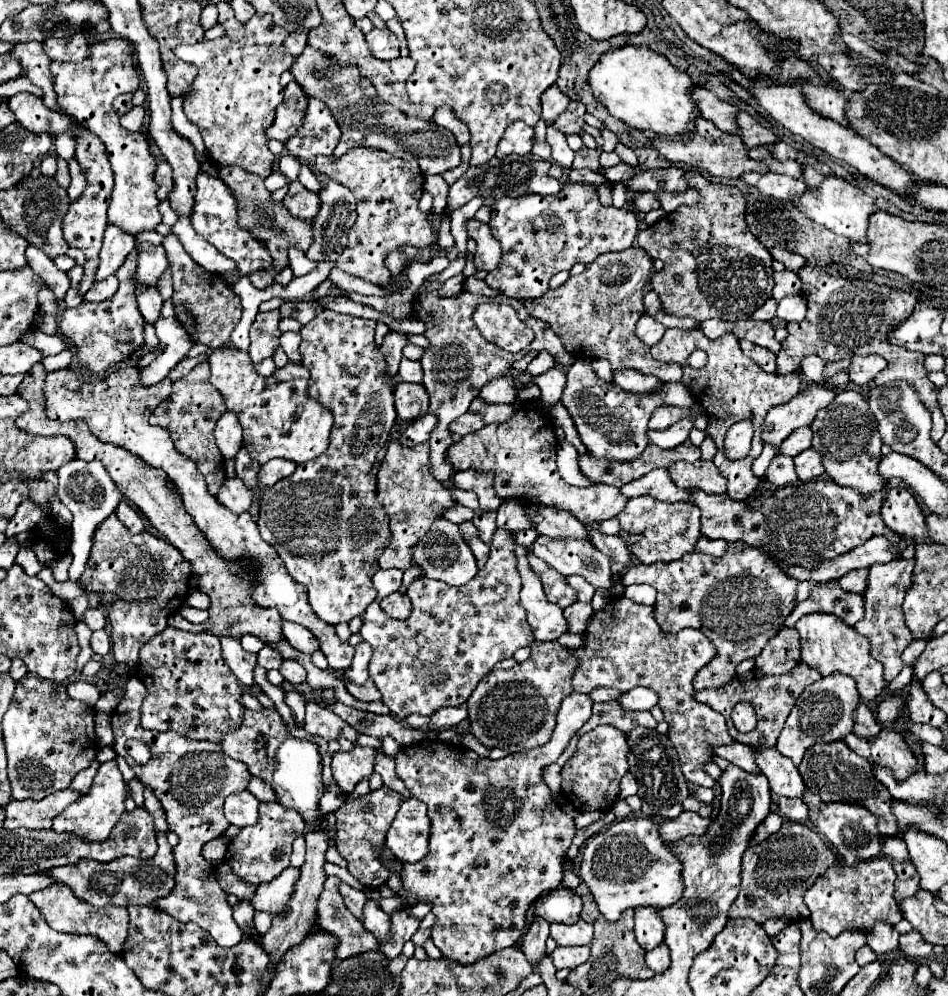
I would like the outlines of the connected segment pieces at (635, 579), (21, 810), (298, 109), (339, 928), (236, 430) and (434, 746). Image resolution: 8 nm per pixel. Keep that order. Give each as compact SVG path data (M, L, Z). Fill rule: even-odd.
M734 541L728 545L722 557L698 551L670 563L630 565L622 575L624 585L648 583L658 591L654 611L664 633L696 627L718 647L718 655L698 671L694 683L696 691L718 689L730 683L736 675L736 667L746 659L756 659L796 607L798 581L794 577L784 575L776 561L746 543Z
M64 789L56 791L40 801L24 799L24 801L10 801L6 805L6 821L4 829L50 829L54 815L64 811L70 801L78 799L80 793Z
M292 81L292 83L294 83L292 99L288 103L278 105L276 119L266 129L268 139L286 141L290 135L294 135L294 131L298 129L298 123L302 121L302 115L306 113L306 95L304 95L302 87L296 81Z
M340 877L326 879L324 889L318 897L316 921L314 921L314 927L310 929L310 933L326 931L326 933L334 935L338 941L334 953L338 959L346 959L350 955L358 955L362 951L376 949L378 941L374 941L374 935L370 935L370 931L366 931L362 927L362 923L358 923L358 919L354 919L354 915L350 915L350 911L346 911L338 885L340 885Z
M226 411L218 419L218 425L214 429L214 437L216 437L216 445L220 447L220 453L224 459L236 457L236 453L242 447L242 427L238 423L236 413Z
M570 693L564 697L558 723L550 741L542 747L522 753L510 753L504 759L480 757L468 747L450 747L440 739L424 739L410 747L402 747L396 755L396 775L404 781L412 797L422 799L428 807L432 821L430 853L422 863L406 863L400 881L408 895L414 895L418 903L430 903L436 921L432 925L432 941L444 953L446 959L458 963L476 963L494 951L512 947L520 941L526 927L526 911L546 891L556 889L562 883L562 863L568 847L572 845L576 825L574 819L562 813L552 801L552 793L542 783L542 767L554 763L572 735L590 719L592 699L582 693Z

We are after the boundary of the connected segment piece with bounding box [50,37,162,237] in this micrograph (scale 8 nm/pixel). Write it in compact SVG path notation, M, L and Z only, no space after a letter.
M112 37L92 43L90 55L78 63L52 61L50 73L54 77L58 109L72 117L78 117L78 123L94 131L106 145L116 181L112 203L108 207L108 223L136 237L142 231L154 231L162 223L162 215L158 211L158 199L154 191L154 159L148 151L148 141L142 133L124 129L118 121L118 113L112 107L112 101L120 93L136 91L140 85L140 77L130 55L132 47L124 39Z

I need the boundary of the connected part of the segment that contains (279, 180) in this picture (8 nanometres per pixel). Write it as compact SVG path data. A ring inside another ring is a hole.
M272 171L266 179L264 179L264 183L266 183L266 189L268 191L276 191L276 189L282 189L284 185L288 185L288 177L284 175L284 173L280 173L280 171Z

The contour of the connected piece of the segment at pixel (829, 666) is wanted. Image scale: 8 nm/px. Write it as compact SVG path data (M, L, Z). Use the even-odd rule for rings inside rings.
M804 615L796 623L796 631L800 635L800 661L804 661L808 667L816 669L818 673L832 675L832 673L844 673L852 677L858 685L858 693L862 701L874 701L886 687L886 681L882 677L882 665L870 655L870 643L854 631L854 627L842 623L834 615Z

